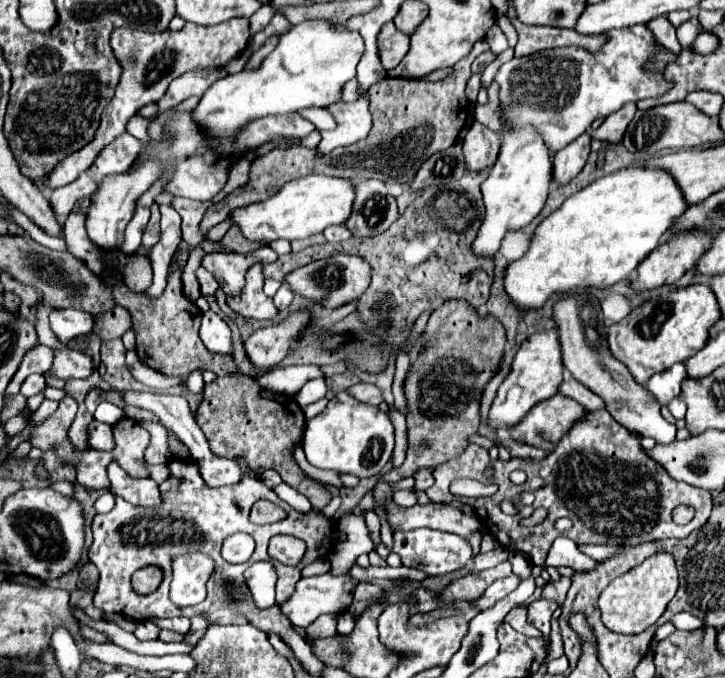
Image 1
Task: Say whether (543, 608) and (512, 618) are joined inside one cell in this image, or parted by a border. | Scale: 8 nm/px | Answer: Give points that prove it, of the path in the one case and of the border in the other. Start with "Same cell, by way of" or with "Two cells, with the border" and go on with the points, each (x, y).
Two cells, with the border (527, 608), (529, 623), (532, 623), (537, 629), (539, 629), (539, 631), (543, 633), (544, 638)

